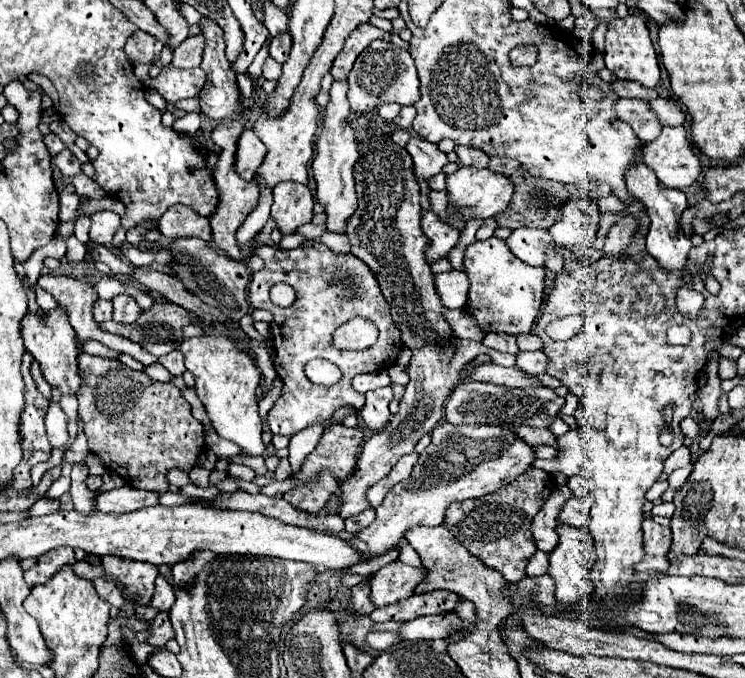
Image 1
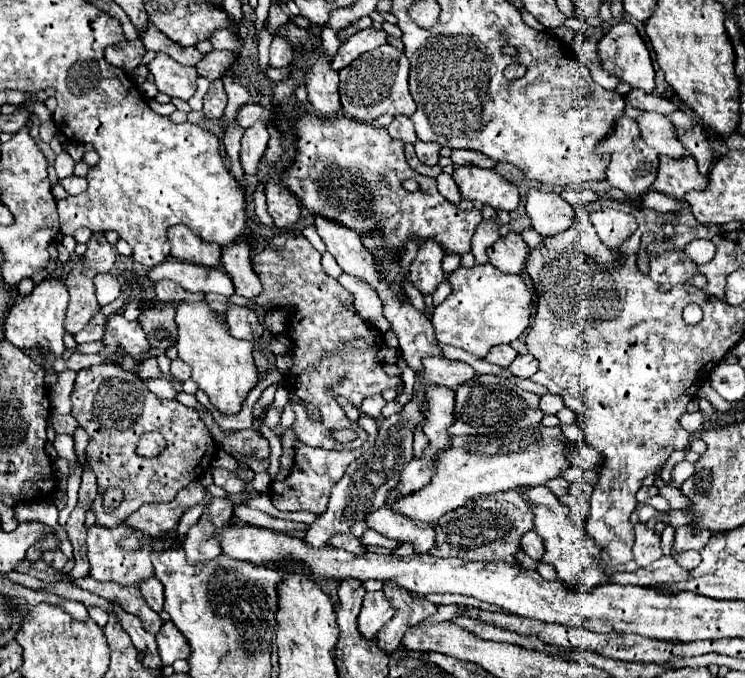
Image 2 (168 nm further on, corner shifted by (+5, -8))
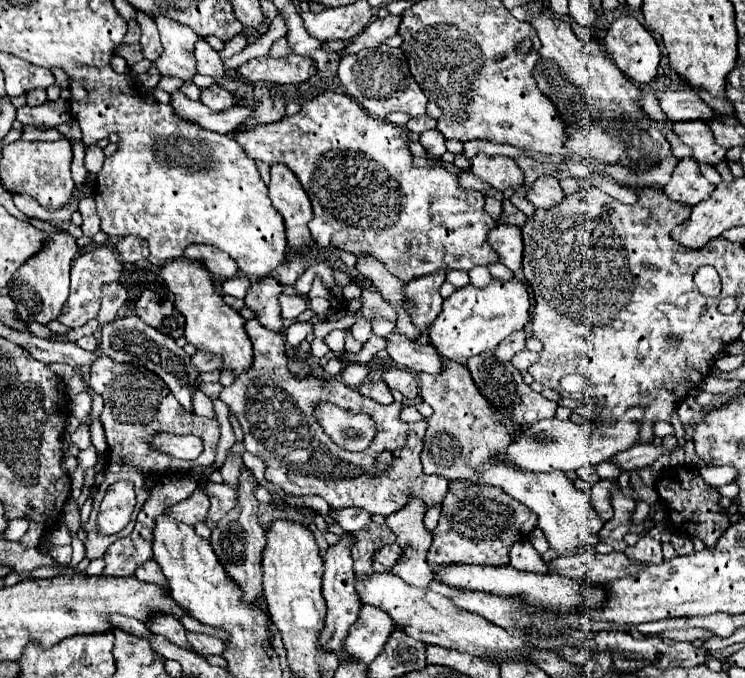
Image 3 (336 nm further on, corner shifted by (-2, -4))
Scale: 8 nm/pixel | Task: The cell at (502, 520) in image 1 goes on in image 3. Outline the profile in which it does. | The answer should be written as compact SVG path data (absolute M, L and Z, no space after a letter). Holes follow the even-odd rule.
M451 482L443 500L441 518L433 530L433 544L427 552L427 562L433 566L461 562L507 566L511 546L517 540L525 540L535 526L535 512L513 500L501 488L475 482Z

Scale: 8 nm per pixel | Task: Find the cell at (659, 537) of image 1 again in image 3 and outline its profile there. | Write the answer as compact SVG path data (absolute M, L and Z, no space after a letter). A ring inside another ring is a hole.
M649 535L641 537L634 546L625 548L625 556L631 560L639 560L639 562L651 560L655 564L659 564L664 559L661 542Z

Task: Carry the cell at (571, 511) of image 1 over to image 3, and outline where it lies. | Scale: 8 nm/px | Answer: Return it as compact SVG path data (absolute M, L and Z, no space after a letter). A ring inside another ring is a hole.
M599 480L597 484L591 486L591 500L593 500L593 506L595 510L599 512L601 520L611 520L613 518L613 506L611 506L611 488L621 488L617 482L611 482L611 480Z

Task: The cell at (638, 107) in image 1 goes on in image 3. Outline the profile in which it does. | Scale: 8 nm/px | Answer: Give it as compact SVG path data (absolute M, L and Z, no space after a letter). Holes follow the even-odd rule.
M675 122L673 132L681 138L681 142L689 144L695 152L695 158L705 164L719 164L725 160L727 150L715 144L711 136L711 128L705 122Z

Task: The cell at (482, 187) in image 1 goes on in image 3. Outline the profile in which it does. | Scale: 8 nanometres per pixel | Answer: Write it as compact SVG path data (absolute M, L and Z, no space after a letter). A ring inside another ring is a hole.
M477 154L471 158L471 172L481 180L489 182L495 190L505 190L509 186L517 188L523 184L523 170L507 156L485 156Z

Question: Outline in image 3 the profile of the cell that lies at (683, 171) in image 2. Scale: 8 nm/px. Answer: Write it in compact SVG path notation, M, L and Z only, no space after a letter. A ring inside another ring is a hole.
M691 158L679 160L679 164L673 170L671 182L663 188L663 192L669 196L669 200L685 204L685 206L695 206L715 190L711 182L703 178L699 172L699 166Z

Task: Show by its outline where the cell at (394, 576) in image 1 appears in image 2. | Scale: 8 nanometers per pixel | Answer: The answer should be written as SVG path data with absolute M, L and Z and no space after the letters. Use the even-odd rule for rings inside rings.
M382 590L366 592L364 604L358 616L358 630L366 638L374 638L388 618L392 618L392 606L388 604L388 598L384 596L384 592Z

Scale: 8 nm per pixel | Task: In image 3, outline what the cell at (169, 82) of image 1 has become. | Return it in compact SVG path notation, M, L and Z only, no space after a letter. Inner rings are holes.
M157 16L155 24L159 26L163 42L163 54L155 62L155 66L161 70L163 76L177 76L185 82L191 82L193 74L197 72L193 50L199 36L191 28L175 20L167 20L165 16Z

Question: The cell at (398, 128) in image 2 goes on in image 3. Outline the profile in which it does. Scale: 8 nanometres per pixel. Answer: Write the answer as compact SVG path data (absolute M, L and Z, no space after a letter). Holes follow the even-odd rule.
M427 114L411 118L409 124L407 124L407 128L413 130L413 132L417 132L417 134L421 134L421 132L425 132L425 130L431 130L431 128L435 128L435 126L437 126L437 120L431 118L431 116L427 116Z

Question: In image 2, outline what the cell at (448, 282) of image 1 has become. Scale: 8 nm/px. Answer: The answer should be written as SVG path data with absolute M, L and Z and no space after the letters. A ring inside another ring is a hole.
M444 280L444 282L434 290L434 294L432 294L434 306L440 306L440 304L450 296L450 292L452 292L452 286L448 284L448 280Z

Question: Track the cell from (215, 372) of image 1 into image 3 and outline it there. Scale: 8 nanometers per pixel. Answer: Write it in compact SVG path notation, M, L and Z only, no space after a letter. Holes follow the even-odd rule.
M179 258L173 262L167 262L165 266L159 268L163 282L167 288L175 294L175 308L185 316L185 338L189 344L193 344L201 352L213 352L223 356L223 368L235 370L239 376L251 366L253 360L253 350L251 350L251 340L245 332L245 318L235 312L229 304L225 304L223 294L215 288L215 282L211 274L199 264L199 260L191 258Z

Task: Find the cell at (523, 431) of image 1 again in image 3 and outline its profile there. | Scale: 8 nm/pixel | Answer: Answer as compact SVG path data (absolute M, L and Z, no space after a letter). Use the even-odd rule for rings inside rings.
M635 444L633 448L619 452L617 456L613 456L613 464L617 464L621 470L639 470L643 466L653 464L657 458L661 458L665 454L663 444L655 446L655 444Z

